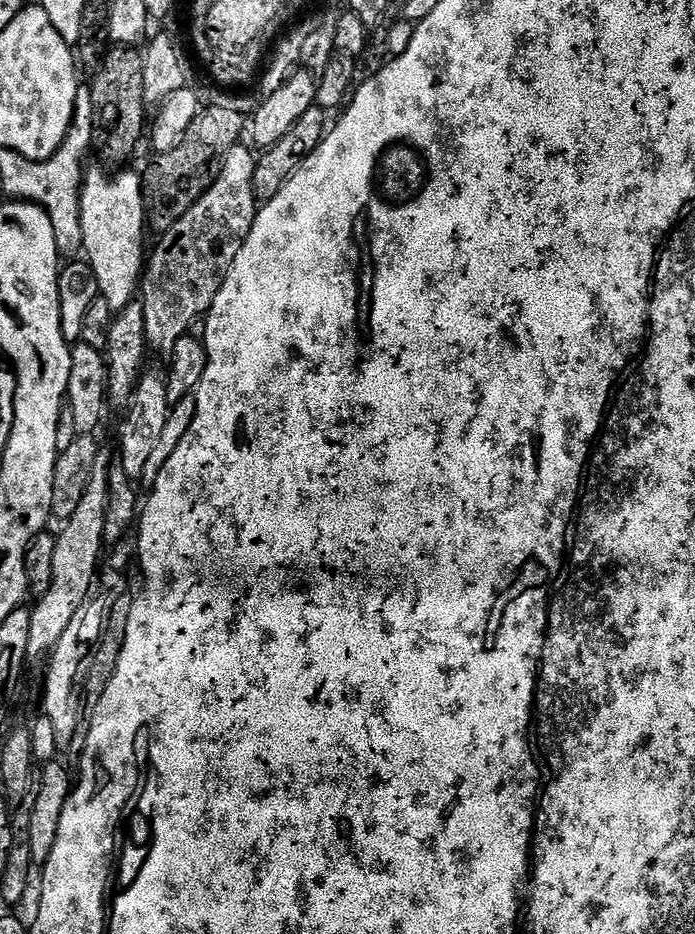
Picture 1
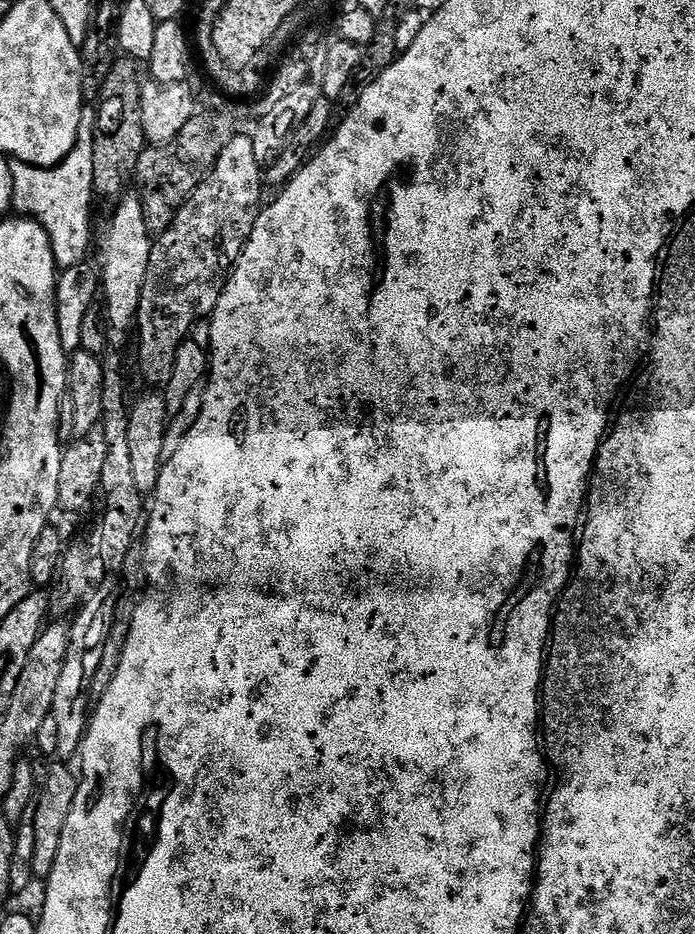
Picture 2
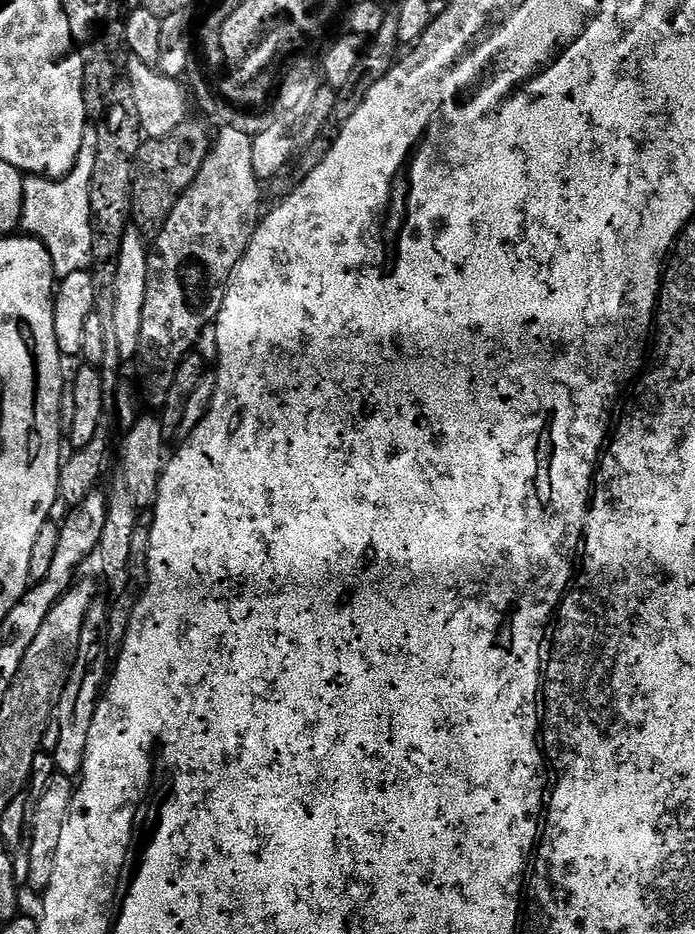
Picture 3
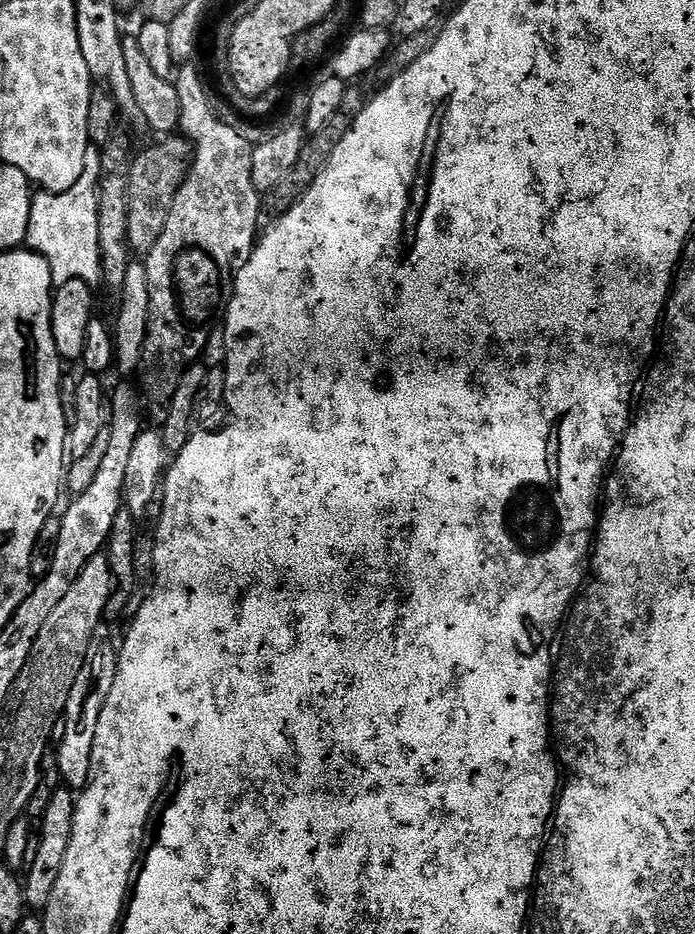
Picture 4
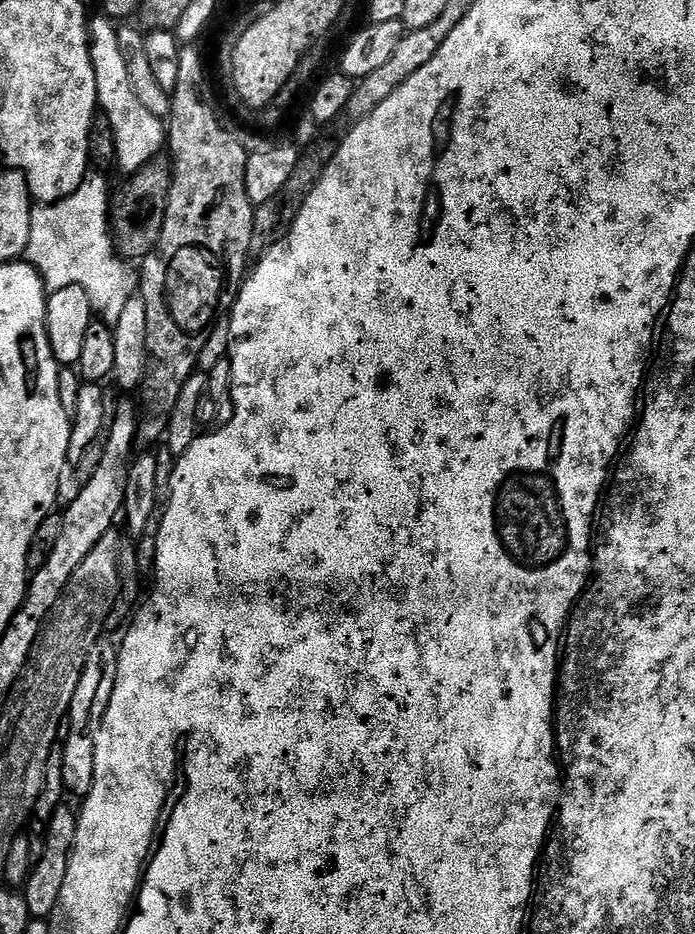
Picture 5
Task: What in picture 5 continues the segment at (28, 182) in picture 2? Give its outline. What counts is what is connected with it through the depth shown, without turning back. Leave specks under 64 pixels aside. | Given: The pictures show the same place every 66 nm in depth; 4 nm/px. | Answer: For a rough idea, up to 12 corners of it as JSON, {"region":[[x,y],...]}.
{"region":[[108,186],[78,188],[31,212],[23,259],[45,293],[81,286],[93,313],[137,295],[113,254]]}

